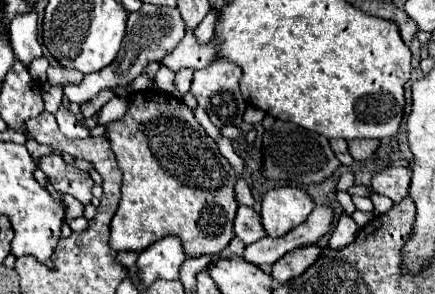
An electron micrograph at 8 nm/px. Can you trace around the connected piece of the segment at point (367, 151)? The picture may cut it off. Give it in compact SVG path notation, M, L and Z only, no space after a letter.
M349 140L349 154L355 160L367 160L379 148L379 140Z

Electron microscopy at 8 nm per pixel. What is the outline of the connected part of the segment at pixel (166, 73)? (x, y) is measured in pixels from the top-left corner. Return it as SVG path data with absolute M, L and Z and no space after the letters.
M160 63L159 70L157 70L157 74L155 74L155 86L160 92L167 92L167 94L171 94L173 92L173 80L175 80L175 74L171 70L167 70L162 63Z

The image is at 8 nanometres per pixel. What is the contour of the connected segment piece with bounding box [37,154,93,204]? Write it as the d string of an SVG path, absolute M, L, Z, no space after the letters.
M57 154L41 156L37 166L49 176L51 186L59 194L69 194L69 196L77 198L81 204L91 202L93 180L91 180L91 176L87 172L81 172L77 166L65 164L61 160L61 156L57 156Z

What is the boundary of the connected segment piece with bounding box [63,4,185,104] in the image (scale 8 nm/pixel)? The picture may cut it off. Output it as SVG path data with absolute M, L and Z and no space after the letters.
M143 4L143 8L139 12L129 14L127 20L127 32L125 38L121 42L121 48L115 56L115 60L105 66L99 72L93 74L85 74L81 84L69 84L63 88L65 96L75 102L75 104L83 104L89 98L97 96L103 88L115 88L115 86L127 86L135 76L141 74L141 70L145 68L147 62L161 62L163 56L167 56L183 38L185 30L183 30L183 22L179 18L177 8L159 8L159 6L151 6L151 4Z

